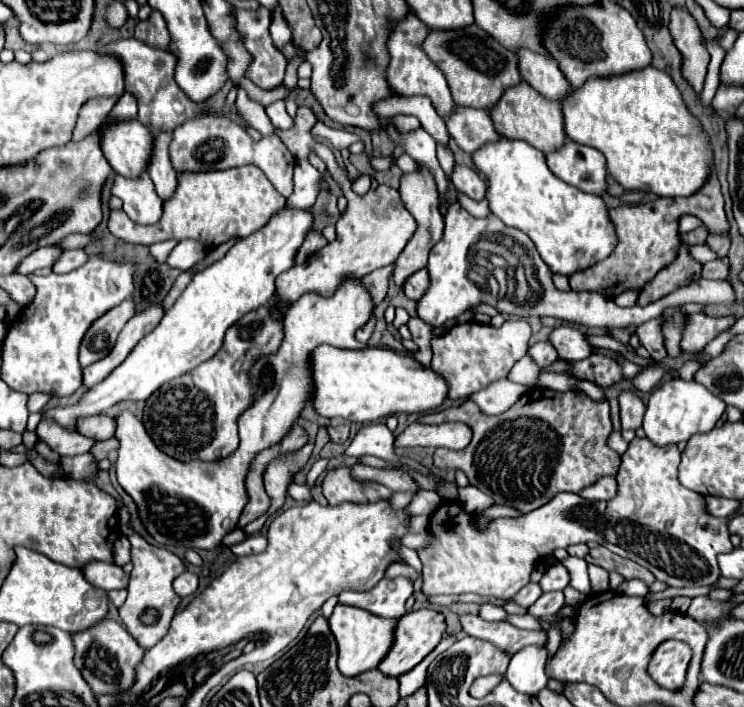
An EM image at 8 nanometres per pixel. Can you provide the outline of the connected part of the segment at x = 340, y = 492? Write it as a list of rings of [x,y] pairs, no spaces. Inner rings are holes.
[[[338,467],[328,471],[322,481],[322,491],[330,505],[338,505],[344,501],[370,503],[370,501],[392,497],[392,491],[388,491],[388,487],[384,485],[354,479],[350,475],[350,467]]]

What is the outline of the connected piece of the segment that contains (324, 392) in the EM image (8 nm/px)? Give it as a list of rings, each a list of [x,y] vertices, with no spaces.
[[[320,345],[312,351],[312,393],[310,403],[318,415],[370,423],[396,413],[436,409],[448,397],[448,385],[432,369],[424,369],[416,359],[388,349],[338,349]]]

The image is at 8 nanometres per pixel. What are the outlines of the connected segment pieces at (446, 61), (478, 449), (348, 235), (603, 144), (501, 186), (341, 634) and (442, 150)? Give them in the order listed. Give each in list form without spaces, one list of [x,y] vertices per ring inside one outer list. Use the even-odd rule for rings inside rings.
[[[468,25],[462,29],[436,31],[428,29],[428,35],[422,43],[424,53],[448,79],[448,87],[452,91],[452,99],[462,107],[492,107],[506,87],[520,83],[520,73],[516,67],[516,55],[502,47],[492,35],[482,31],[478,25]]]
[[[532,389],[520,397],[516,405],[512,405],[502,415],[484,415],[478,405],[470,399],[466,399],[458,407],[448,407],[436,413],[426,413],[418,417],[420,423],[446,423],[446,421],[462,421],[472,431],[474,437],[470,445],[462,451],[452,449],[436,449],[434,451],[434,467],[438,469],[460,469],[466,473],[470,483],[490,495],[494,503],[498,505],[510,505],[516,507],[522,513],[534,511],[542,505],[546,505],[556,493],[570,491],[578,493],[584,487],[590,487],[604,475],[616,475],[620,467],[620,455],[608,447],[608,435],[612,433],[612,421],[610,421],[610,407],[608,401],[590,401],[584,393],[574,391],[552,391],[552,389]]]
[[[300,107],[294,119],[294,127],[286,131],[276,131],[280,141],[288,147],[288,151],[294,153],[296,159],[306,159],[310,151],[316,151],[328,165],[332,177],[340,183],[344,197],[348,201],[346,211],[336,221],[336,239],[322,247],[322,251],[316,251],[316,255],[308,255],[306,263],[292,267],[292,271],[284,271],[284,275],[278,275],[276,279],[276,291],[282,299],[282,303],[294,303],[300,295],[308,291],[316,291],[320,295],[332,295],[342,279],[348,275],[364,277],[374,269],[386,267],[398,259],[406,243],[416,231],[416,221],[404,207],[400,193],[388,185],[378,185],[376,189],[370,189],[366,195],[356,195],[350,189],[350,181],[344,175],[344,171],[336,165],[336,159],[332,155],[332,149],[316,143],[310,135],[310,129],[314,127],[316,117],[308,107]]]
[[[652,65],[638,69],[638,71],[630,71],[630,73],[622,73],[622,75],[610,75],[610,77],[590,77],[582,87],[570,91],[562,103],[562,115],[564,115],[564,133],[570,141],[580,143],[580,145],[588,145],[598,149],[604,157],[606,157],[606,171],[610,177],[616,179],[616,183],[620,183],[624,189],[628,191],[650,191],[656,193],[658,197],[688,197],[692,193],[696,193],[708,179],[708,171],[710,171],[710,163],[712,163],[712,149],[710,149],[710,139],[708,135],[702,131],[700,121],[688,111],[688,107],[682,101],[682,95],[678,91],[678,87],[672,83],[670,75],[666,75],[664,71],[656,71]]]
[[[502,137],[498,143],[488,143],[472,153],[472,159],[476,169],[488,177],[486,197],[490,211],[500,217],[504,225],[524,231],[552,273],[570,277],[576,271],[596,265],[614,249],[616,233],[602,197],[584,193],[556,179],[542,151],[536,151],[526,141]]]
[[[336,605],[332,615],[328,617],[328,627],[332,631],[332,635],[336,637],[338,643],[338,669],[340,673],[344,673],[346,677],[356,677],[364,671],[376,669],[378,663],[384,659],[384,655],[388,653],[392,639],[394,639],[394,627],[396,627],[396,619],[382,619],[372,615],[366,609],[356,609],[350,605]]]
[[[436,143],[436,155],[438,155],[438,163],[440,163],[440,167],[444,169],[444,173],[450,175],[452,167],[454,167],[454,155],[452,155],[452,151],[450,151],[446,145]]]

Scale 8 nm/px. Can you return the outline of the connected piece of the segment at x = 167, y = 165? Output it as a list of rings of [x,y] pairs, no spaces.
[[[152,131],[156,135],[156,147],[152,147],[152,165],[148,167],[148,175],[156,185],[156,193],[162,201],[166,201],[176,189],[176,171],[172,169],[168,145],[172,141],[170,131]]]

